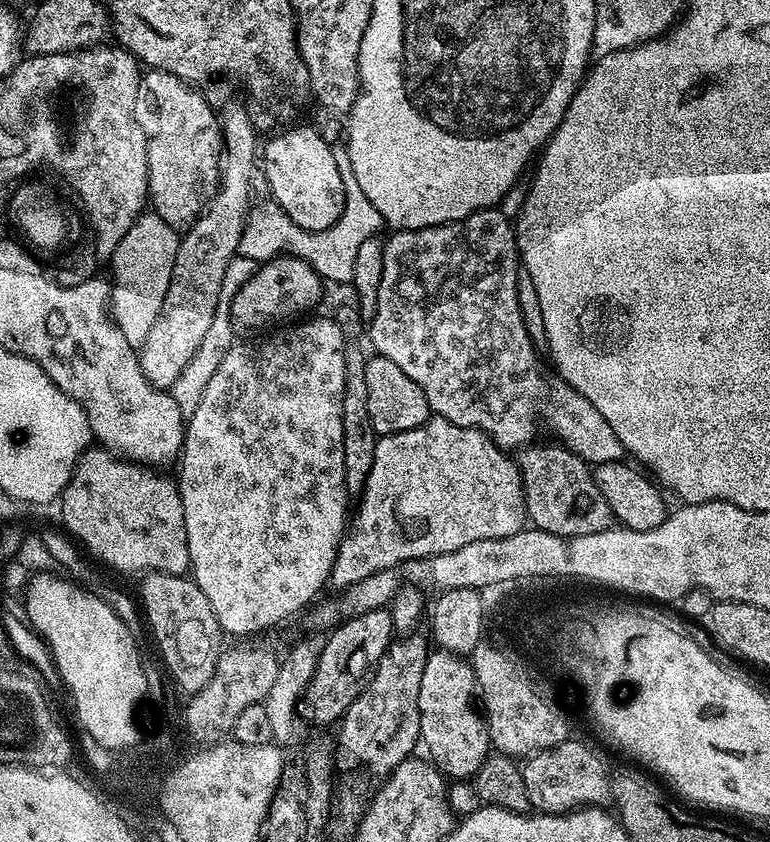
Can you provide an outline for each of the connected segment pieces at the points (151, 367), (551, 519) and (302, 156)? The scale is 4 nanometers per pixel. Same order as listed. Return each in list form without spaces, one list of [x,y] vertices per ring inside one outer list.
[[[232,98],[219,109],[220,135],[222,137],[222,151],[220,153],[220,182],[204,211],[192,221],[190,227],[179,237],[174,258],[174,270],[170,278],[170,286],[166,290],[166,298],[162,302],[162,310],[150,326],[150,335],[146,342],[139,345],[138,355],[142,374],[156,388],[171,389],[172,384],[178,381],[179,374],[185,369],[190,358],[198,351],[198,346],[205,337],[206,330],[213,321],[214,312],[218,307],[218,298],[221,293],[223,274],[226,273],[227,263],[232,256],[237,255],[239,239],[242,238],[244,221],[248,218],[250,199],[248,191],[252,188],[252,155],[257,155],[256,139],[258,133],[252,127],[250,114],[245,110],[239,99]]]
[[[533,442],[518,452],[520,481],[524,487],[524,510],[531,527],[541,528],[555,536],[581,536],[582,534],[598,534],[602,530],[613,527],[614,517],[610,510],[610,502],[602,498],[602,490],[592,477],[592,468],[582,458],[559,442],[540,444]]]
[[[304,122],[277,131],[269,140],[272,141],[265,148],[263,145],[262,156],[264,152],[264,180],[272,191],[271,199],[299,228],[305,228],[308,232],[326,230],[339,218],[344,202],[342,179],[339,177],[337,167],[334,166],[329,141],[323,140],[314,129],[307,128]]]

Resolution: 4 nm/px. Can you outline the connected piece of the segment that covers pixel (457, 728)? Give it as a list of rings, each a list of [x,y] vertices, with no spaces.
[[[443,650],[429,651],[426,658],[426,670],[422,670],[422,687],[418,690],[420,738],[423,747],[428,747],[429,754],[427,753],[427,755],[430,757],[431,763],[445,777],[451,778],[453,781],[471,781],[484,764],[484,760],[490,755],[488,725],[474,703],[477,692],[476,675],[472,672],[471,663],[465,657]]]

